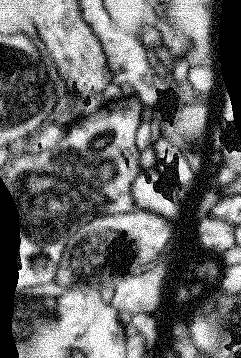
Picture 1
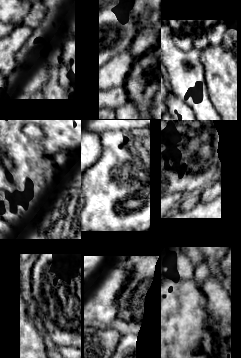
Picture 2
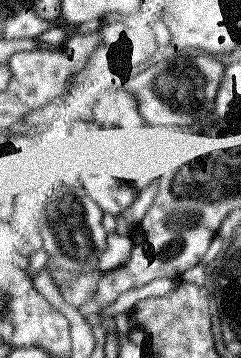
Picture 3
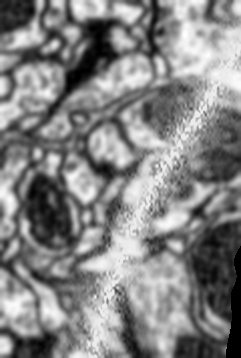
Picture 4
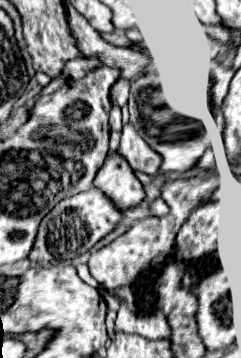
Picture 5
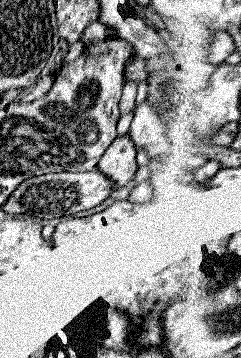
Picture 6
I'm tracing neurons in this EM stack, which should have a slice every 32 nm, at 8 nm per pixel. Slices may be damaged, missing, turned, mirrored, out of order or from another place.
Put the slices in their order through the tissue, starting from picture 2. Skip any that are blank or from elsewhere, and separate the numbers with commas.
2, 1, 6, 5, 4, 3

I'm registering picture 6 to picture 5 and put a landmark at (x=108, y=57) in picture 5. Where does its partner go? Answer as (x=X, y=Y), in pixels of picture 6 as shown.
(x=131, y=28)

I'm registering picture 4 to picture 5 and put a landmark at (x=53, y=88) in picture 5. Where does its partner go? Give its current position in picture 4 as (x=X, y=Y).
(x=165, y=235)

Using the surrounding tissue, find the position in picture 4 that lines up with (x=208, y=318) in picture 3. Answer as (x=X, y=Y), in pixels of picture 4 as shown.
(x=190, y=290)

